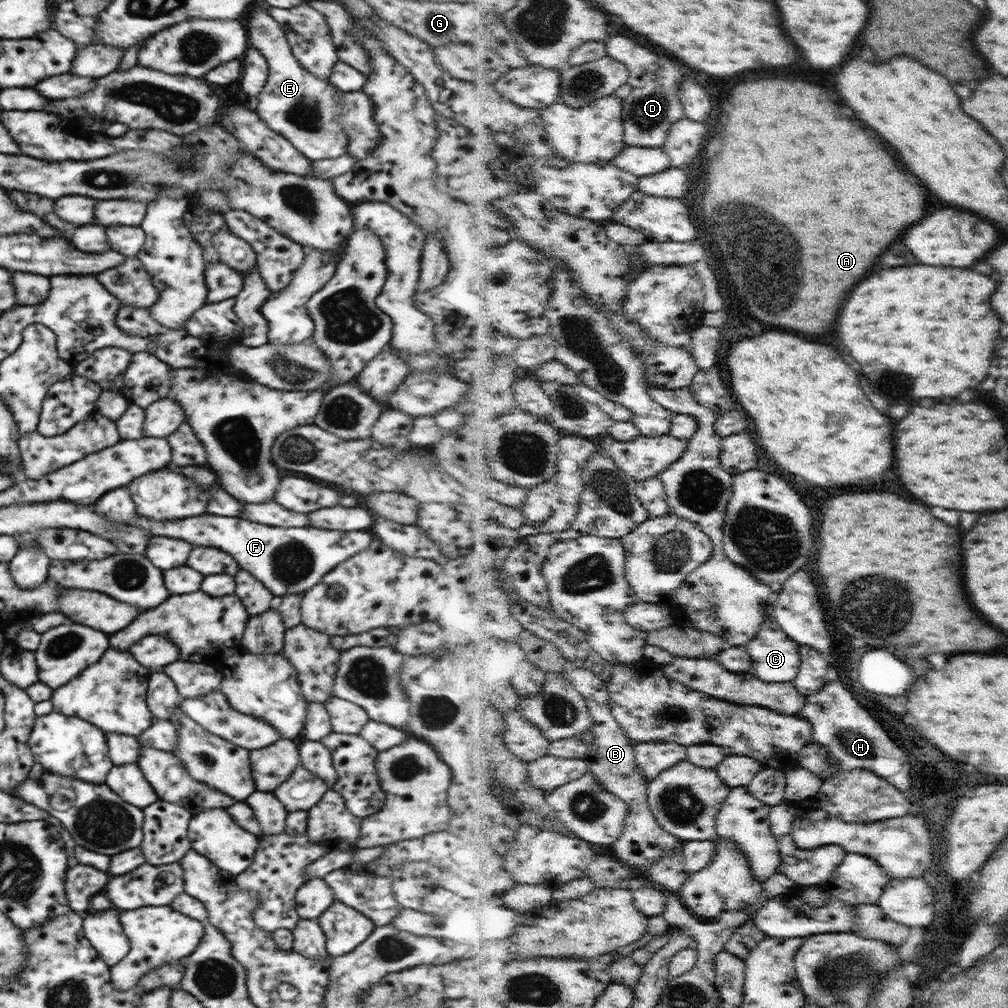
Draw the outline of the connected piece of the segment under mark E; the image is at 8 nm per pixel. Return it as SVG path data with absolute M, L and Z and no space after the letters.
M253 5L252 11L246 14L243 22L248 31L250 46L258 48L269 64L269 77L266 78L266 84L257 96L259 102L256 112L260 118L272 131L286 137L286 140L289 140L294 148L297 148L298 152L310 161L336 159L346 155L349 152L348 135L342 131L338 116L340 114L338 102L342 100L342 91L336 88L329 79L318 78L302 67L292 54L284 29L268 14L265 7Z

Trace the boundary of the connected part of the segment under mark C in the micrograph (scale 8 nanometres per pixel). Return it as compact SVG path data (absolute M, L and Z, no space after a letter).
M776 618L762 626L758 639L747 645L754 661L754 674L765 682L790 683L801 675L801 645L789 636Z

